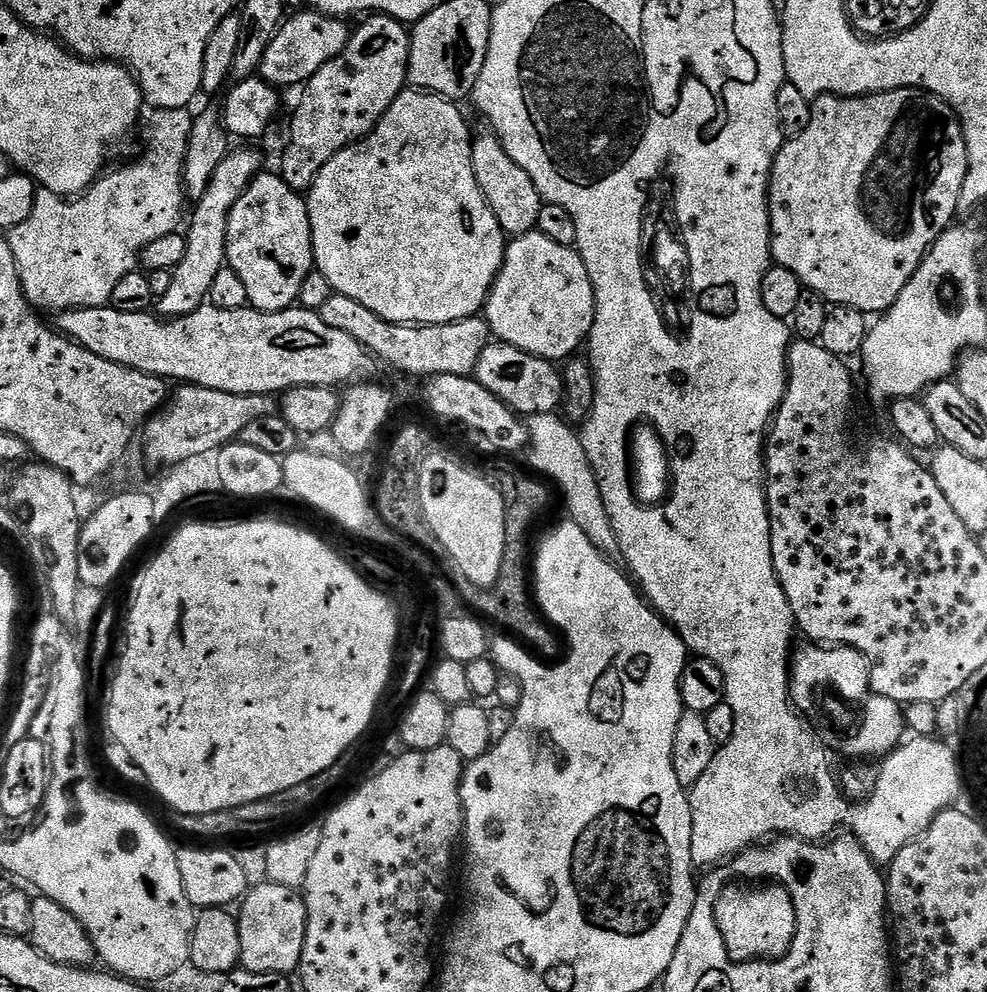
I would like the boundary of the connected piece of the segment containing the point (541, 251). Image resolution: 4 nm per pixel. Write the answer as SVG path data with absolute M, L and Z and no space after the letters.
M527 232L524 236L507 241L504 261L488 295L488 303L482 309L482 316L488 322L491 335L499 343L509 344L523 352L540 356L543 360L567 361L579 353L576 352L579 348L581 351L594 326L596 291L590 282L590 274L586 274L586 266L575 248L558 246L558 242L546 238L546 234L541 232Z

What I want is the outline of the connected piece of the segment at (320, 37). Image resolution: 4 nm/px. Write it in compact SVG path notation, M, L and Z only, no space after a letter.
M300 10L295 14L297 16L289 15L280 25L260 63L259 79L277 90L307 84L323 64L334 59L348 45L350 28L344 25L347 23L343 19L311 10Z

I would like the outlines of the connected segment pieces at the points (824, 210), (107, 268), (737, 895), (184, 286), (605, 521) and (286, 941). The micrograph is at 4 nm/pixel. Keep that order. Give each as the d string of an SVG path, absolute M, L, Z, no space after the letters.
M904 88L869 96L819 96L812 100L810 126L806 126L802 134L785 139L772 164L772 177L768 179L772 259L779 267L798 274L805 289L818 293L829 305L853 308L865 314L883 314L890 306L894 306L898 294L906 290L906 282L910 282L914 270L918 270L922 258L932 248L932 243L944 233L941 228L936 228L936 220L940 220L940 224L953 223L949 216L944 216L944 212L936 212L936 204L944 204L948 212L957 212L958 198L962 194L962 182L966 182L967 169L968 151L960 119L951 106L933 92L925 92L920 88Z
M149 107L142 116L142 132L144 128L144 136L148 139L148 149L144 152L141 160L136 160L133 164L128 164L125 168L116 168L105 171L99 180L91 184L82 195L75 198L65 198L46 192L37 191L33 200L33 209L30 210L29 217L20 225L7 229L8 245L14 254L14 262L18 266L18 274L20 275L20 284L24 288L24 297L28 299L28 303L37 309L56 308L55 310L67 310L70 308L102 308L111 301L114 294L114 286L118 286L121 278L126 278L126 274L137 271L138 265L141 263L141 256L152 242L163 238L167 235L175 233L180 227L186 216L186 208L184 212L184 204L186 205L186 193L184 191L184 159L186 158L186 146L190 138L190 130L192 129L193 113L188 108L175 108L174 110L166 110L165 108Z
M729 883L716 900L716 921L726 946L726 954L735 964L754 960L779 960L790 950L796 933L796 907L790 894L779 884L765 883L760 888L739 888Z
M240 146L240 149L229 151L228 157L214 170L214 178L210 186L206 186L206 194L195 201L193 210L190 212L190 219L187 221L188 232L186 231L187 244L182 262L178 263L172 270L172 281L167 288L166 294L158 298L159 315L164 318L175 318L185 316L194 310L198 310L206 303L210 294L210 286L218 270L226 266L228 255L226 254L226 226L230 218L230 210L238 198L250 186L255 176L259 176L265 167L264 160L255 152L255 147Z
M547 412L527 417L528 442L526 457L544 476L549 476L560 487L564 495L564 508L568 511L567 519L576 524L594 542L594 546L609 558L620 556L618 538L610 526L610 514L606 514L606 505L602 502L602 490L594 478L594 470L582 450L580 433L563 415Z
M261 882L260 885L249 887L243 900L239 901L238 942L240 943L239 967L250 970L254 974L282 974L288 976L295 973L300 966L302 946L306 942L306 902L297 889Z

